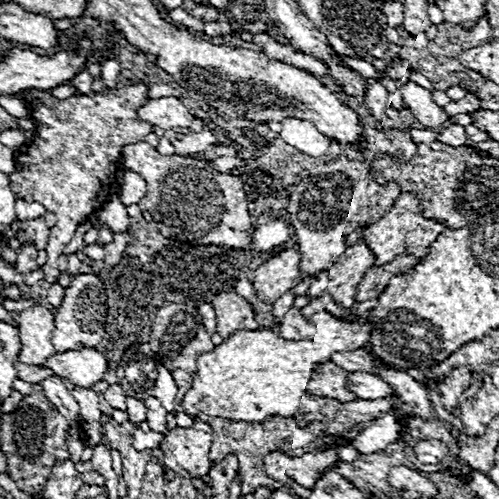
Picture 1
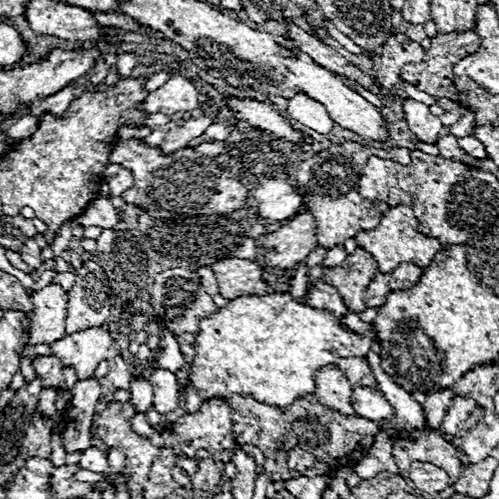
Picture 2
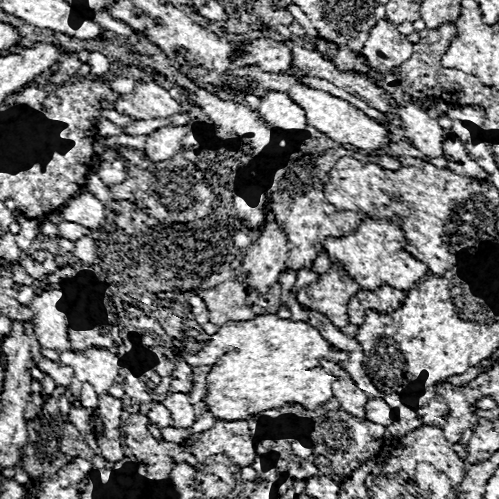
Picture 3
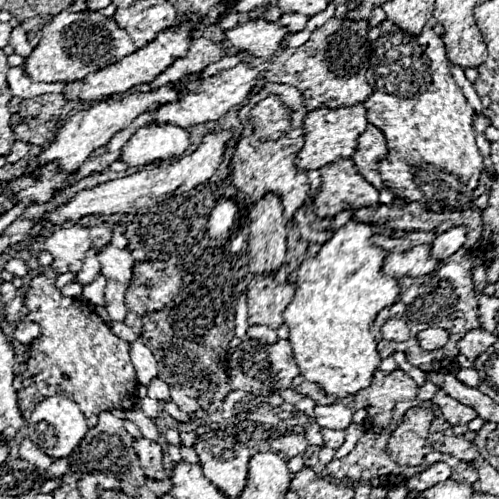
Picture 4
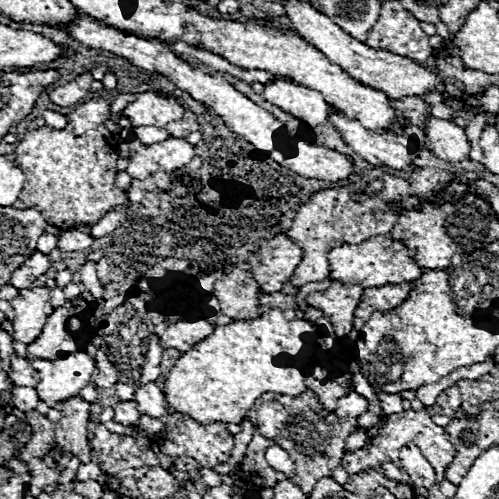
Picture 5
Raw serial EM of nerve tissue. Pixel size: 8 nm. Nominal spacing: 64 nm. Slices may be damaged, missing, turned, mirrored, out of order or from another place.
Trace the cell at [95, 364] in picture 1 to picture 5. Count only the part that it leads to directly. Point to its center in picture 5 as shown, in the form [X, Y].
[60, 379]

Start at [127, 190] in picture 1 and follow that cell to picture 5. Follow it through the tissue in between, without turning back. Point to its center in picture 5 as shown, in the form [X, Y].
[169, 156]

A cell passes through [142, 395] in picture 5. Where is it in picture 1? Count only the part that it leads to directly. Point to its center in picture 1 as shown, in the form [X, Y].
[156, 414]

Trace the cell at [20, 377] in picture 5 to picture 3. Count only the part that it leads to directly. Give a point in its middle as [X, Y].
[60, 375]

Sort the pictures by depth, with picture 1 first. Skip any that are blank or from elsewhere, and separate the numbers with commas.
1, 2, 3, 4, 5

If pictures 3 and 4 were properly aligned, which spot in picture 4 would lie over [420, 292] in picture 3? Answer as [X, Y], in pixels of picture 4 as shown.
[377, 113]

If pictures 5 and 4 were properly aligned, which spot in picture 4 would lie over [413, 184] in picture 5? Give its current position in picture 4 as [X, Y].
[285, 80]

